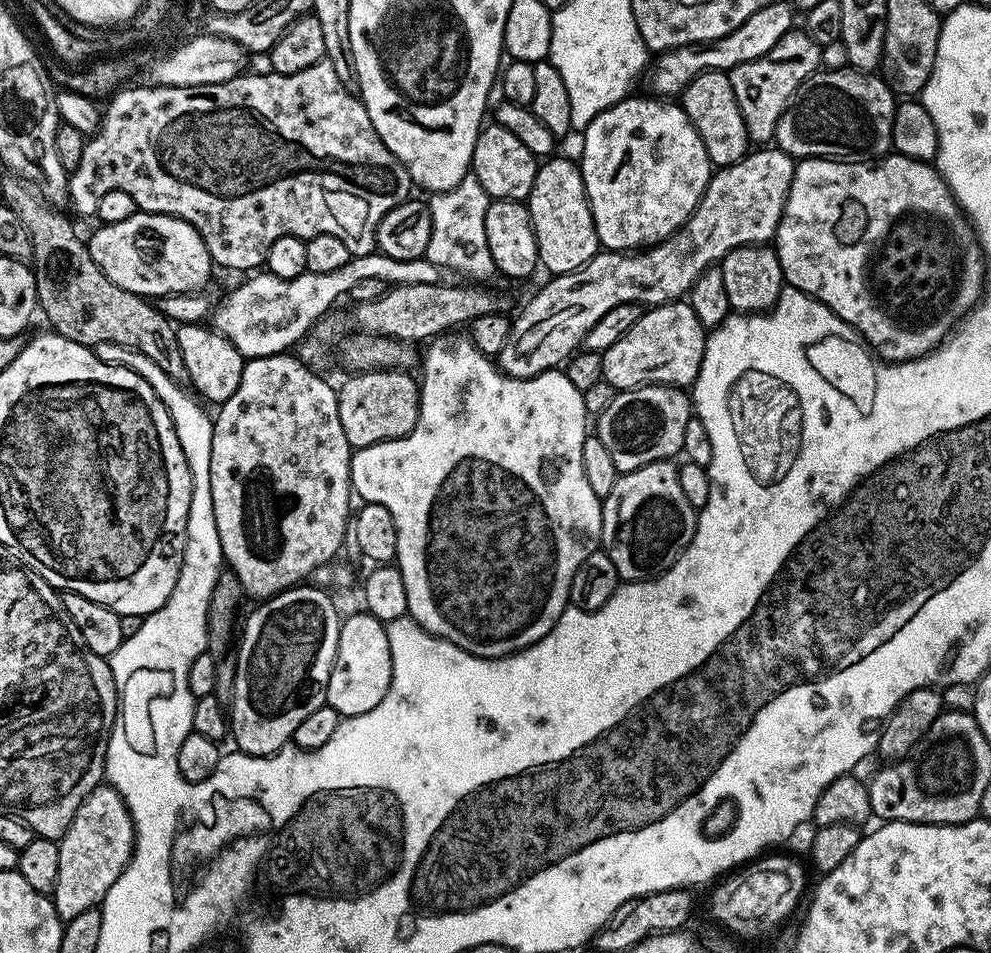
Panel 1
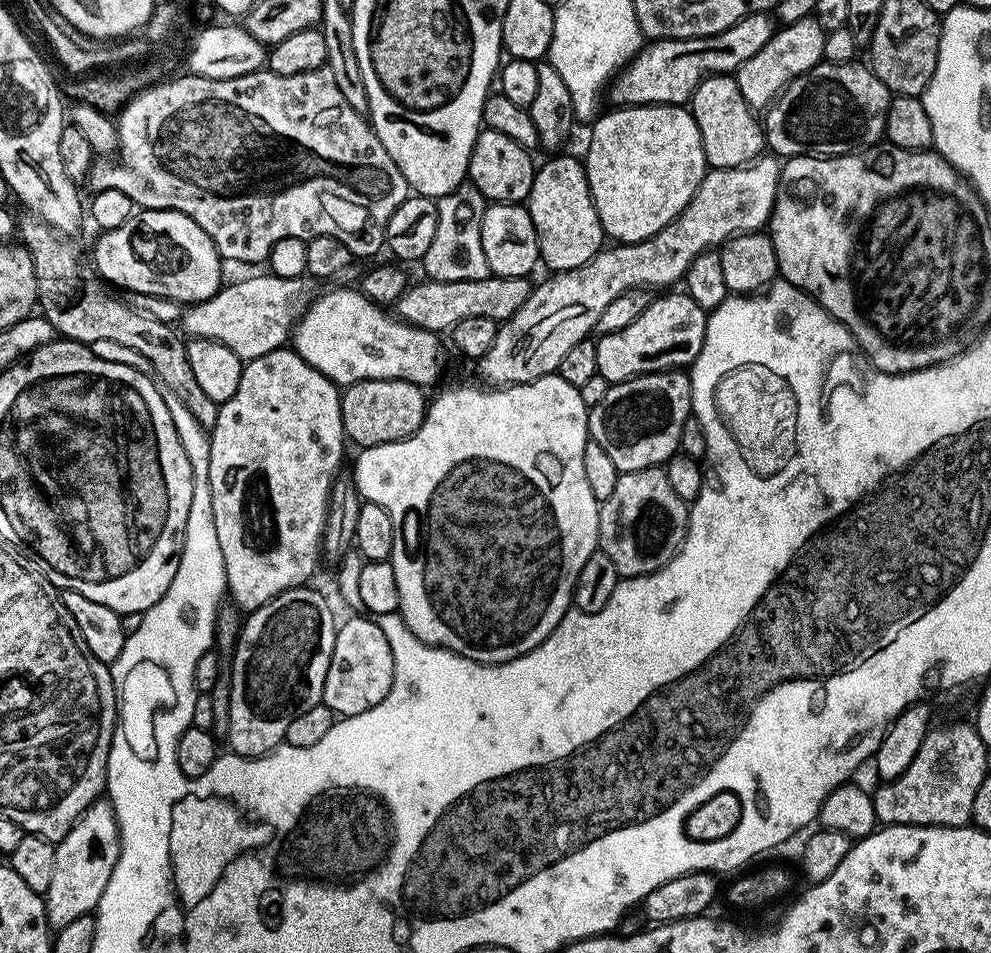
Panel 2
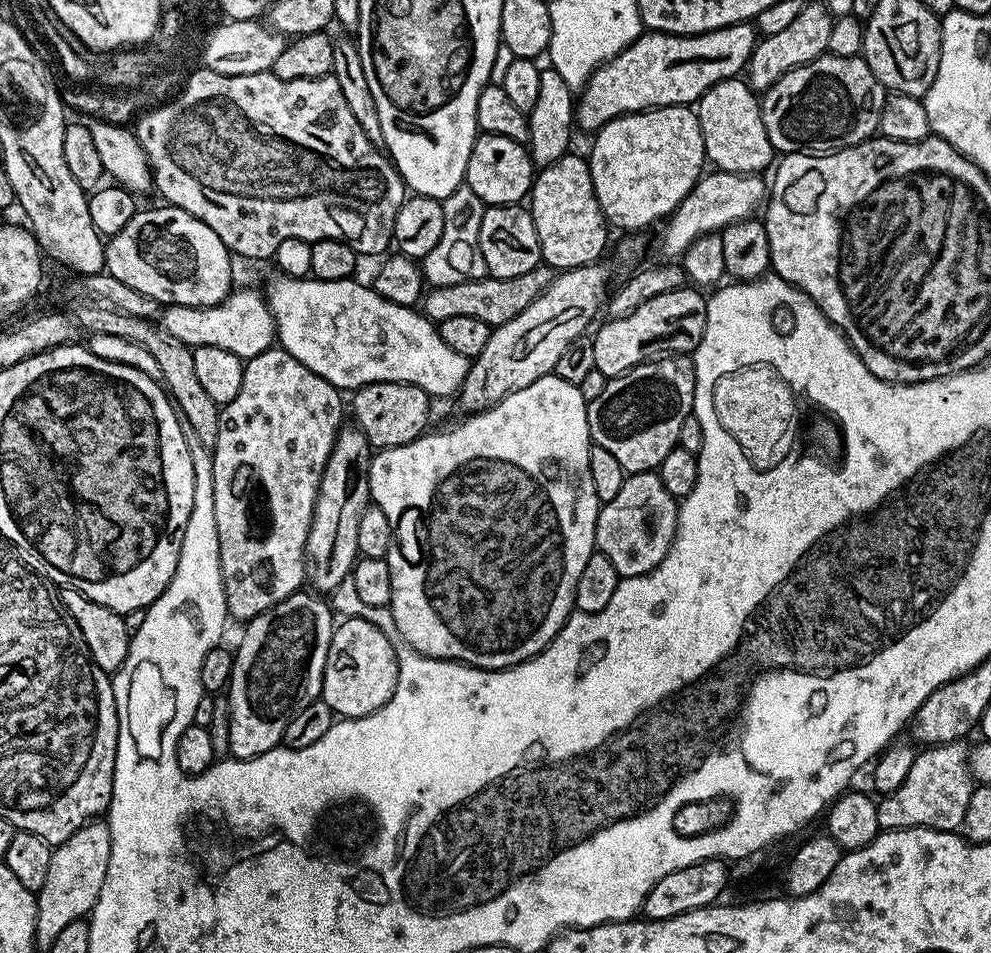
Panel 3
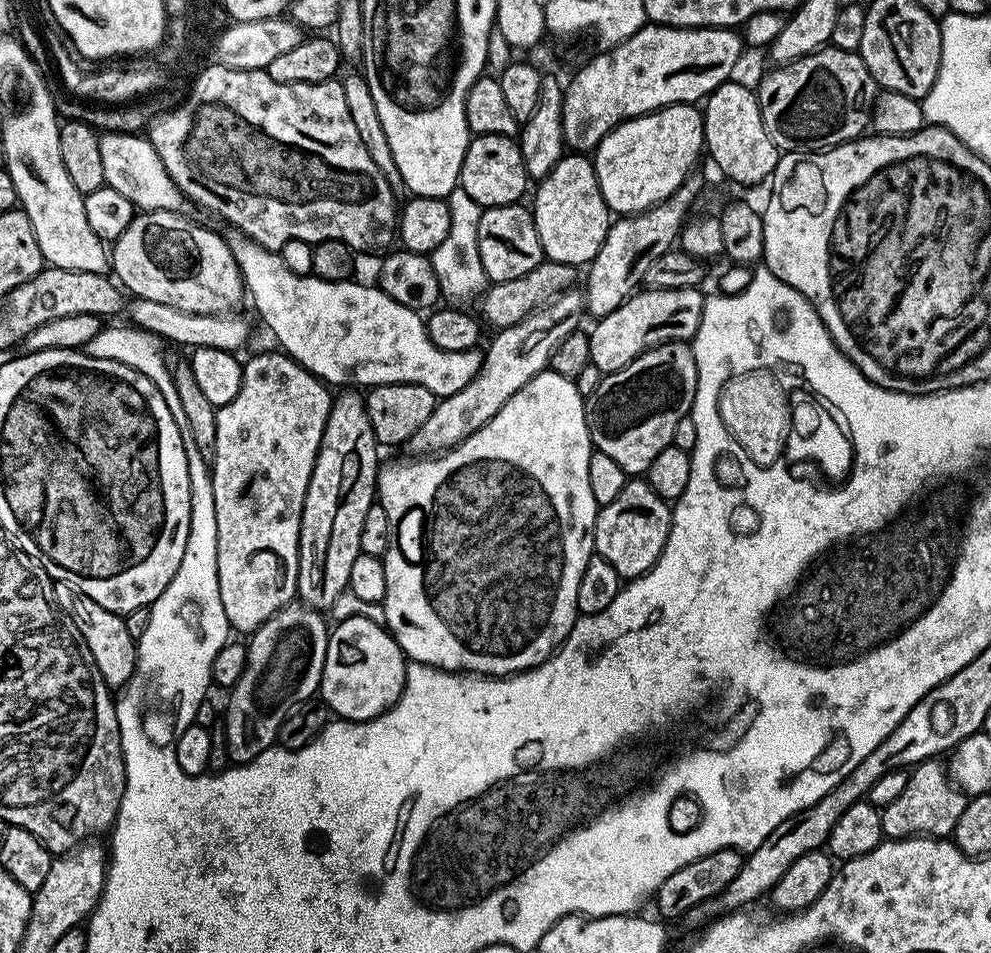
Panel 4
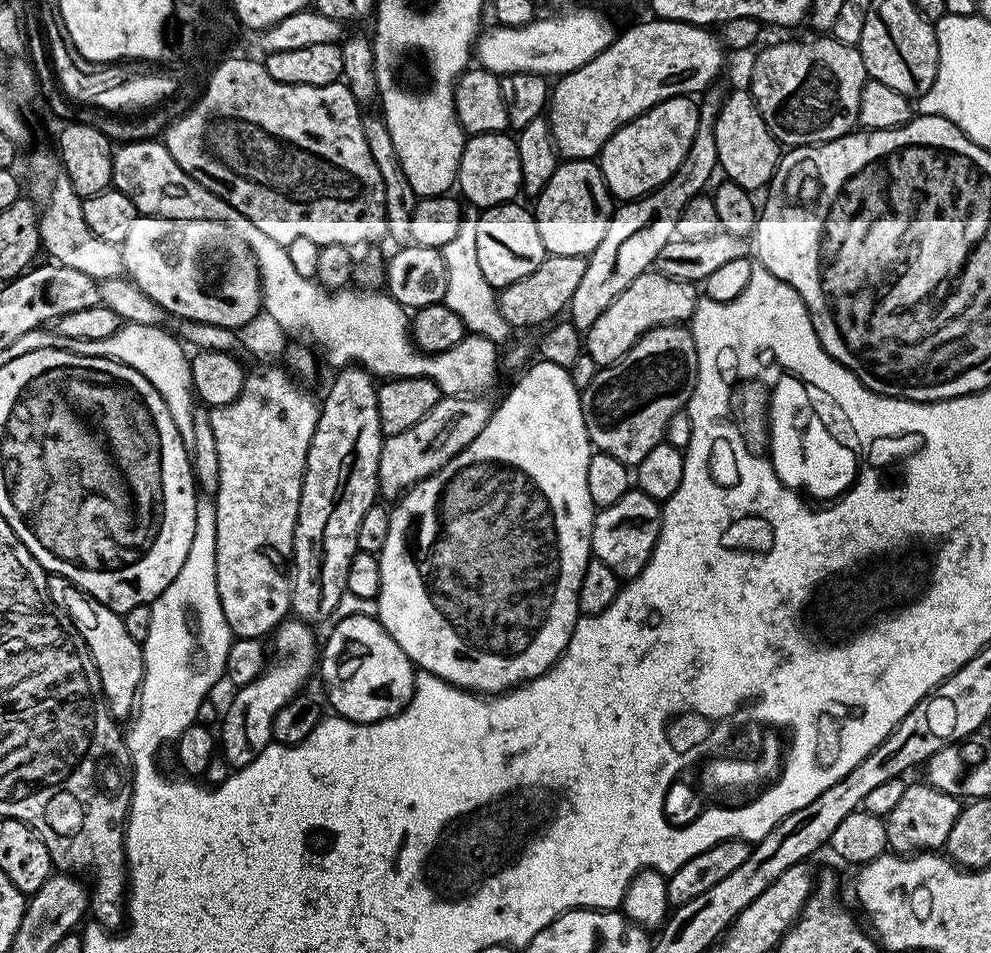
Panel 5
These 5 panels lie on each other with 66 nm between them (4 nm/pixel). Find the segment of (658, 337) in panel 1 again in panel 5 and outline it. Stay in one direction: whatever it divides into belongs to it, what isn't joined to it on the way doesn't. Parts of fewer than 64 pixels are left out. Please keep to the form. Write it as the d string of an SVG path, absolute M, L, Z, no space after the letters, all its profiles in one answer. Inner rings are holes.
M655 270L638 274L638 278L634 278L634 282L630 282L630 286L626 286L626 290L622 290L622 294L618 294L610 306L606 306L598 322L594 322L594 326L590 326L583 337L582 344L587 356L594 358L597 366L615 364L650 329L659 324L684 324L691 321L697 299L698 288L691 280L670 278Z

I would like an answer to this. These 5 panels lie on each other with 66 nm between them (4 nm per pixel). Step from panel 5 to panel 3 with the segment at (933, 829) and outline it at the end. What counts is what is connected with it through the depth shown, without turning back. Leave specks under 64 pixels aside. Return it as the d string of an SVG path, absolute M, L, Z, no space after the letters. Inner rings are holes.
M952 740L949 744L934 744L917 751L914 766L910 766L910 774L906 774L906 782L877 803L881 829L933 828L943 832L957 831L966 818L966 806L970 806L970 794L974 787L970 748L966 745L964 740Z

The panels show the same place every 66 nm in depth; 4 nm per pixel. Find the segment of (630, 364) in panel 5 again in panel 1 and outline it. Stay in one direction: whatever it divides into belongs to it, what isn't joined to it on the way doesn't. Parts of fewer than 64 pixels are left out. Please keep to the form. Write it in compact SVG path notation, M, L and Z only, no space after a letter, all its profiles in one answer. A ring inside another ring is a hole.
M644 384L641 388L626 388L616 396L594 420L594 435L606 445L610 458L614 458L617 473L633 472L655 460L672 460L682 452L682 438L686 434L686 422L694 419L694 405L689 393L670 384Z

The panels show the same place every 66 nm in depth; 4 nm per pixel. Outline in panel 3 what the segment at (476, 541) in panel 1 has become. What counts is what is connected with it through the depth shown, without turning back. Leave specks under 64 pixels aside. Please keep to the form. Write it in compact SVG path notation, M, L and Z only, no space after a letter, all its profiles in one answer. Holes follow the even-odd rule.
M553 374L538 378L538 382L526 386L506 398L502 398L492 408L485 408L482 412L468 414L463 418L465 420L461 424L454 425L453 428L444 428L441 432L428 430L417 440L410 441L409 444L379 449L368 462L368 495L371 503L377 504L386 513L386 518L390 518L392 541L386 557L390 566L390 582L392 583L392 602L390 607L394 614L394 622L398 626L404 641L415 652L420 652L424 656L433 656L435 660L459 660L461 664L470 664L474 668L512 668L515 664L520 664L523 660L529 660L530 657L543 652L548 643L560 633L560 628L567 622L574 611L578 578L582 574L582 569L586 567L586 558L590 558L596 548L596 519L602 505L600 499L594 494L594 481L590 479L590 450L593 443L590 426L588 425L588 401L582 398L577 385L566 382Z

